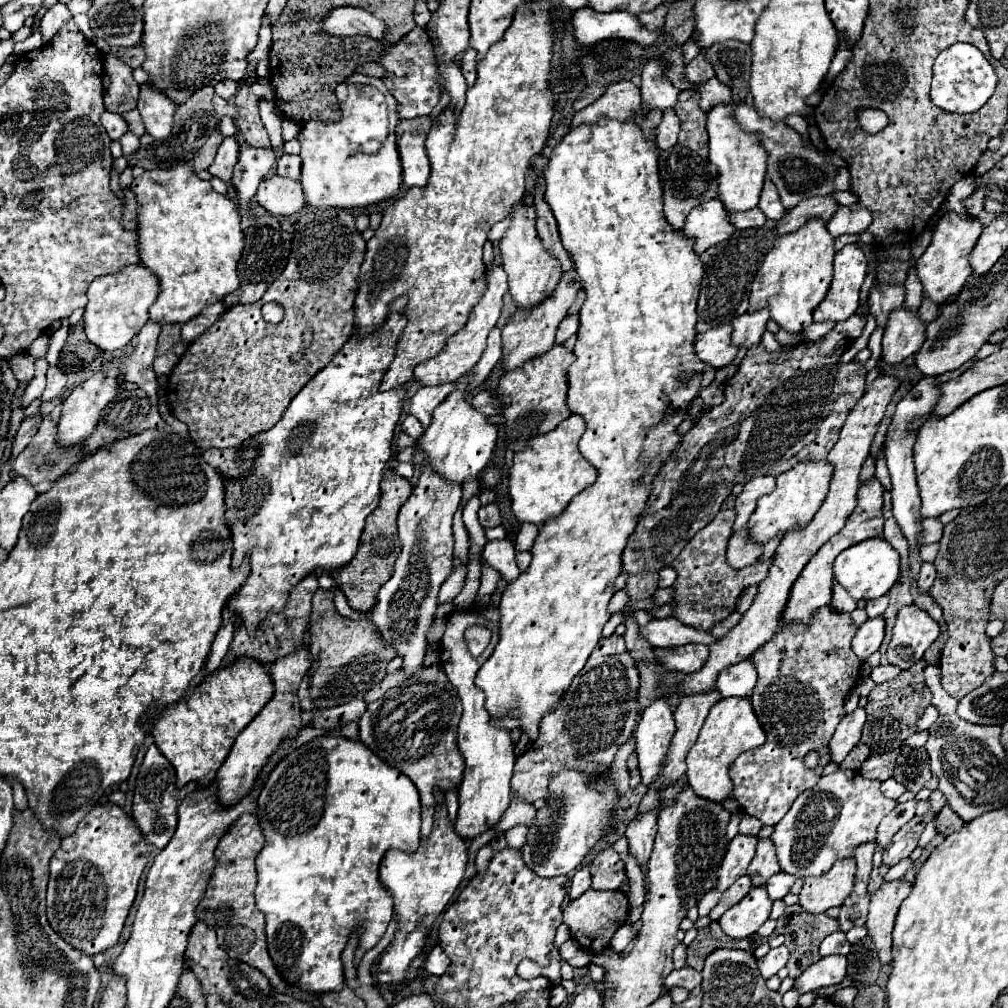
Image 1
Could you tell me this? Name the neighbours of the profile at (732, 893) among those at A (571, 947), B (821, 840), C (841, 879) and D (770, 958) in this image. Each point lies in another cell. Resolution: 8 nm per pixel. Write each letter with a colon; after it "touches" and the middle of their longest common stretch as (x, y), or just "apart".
A: apart
B: apart
C: apart
D: apart

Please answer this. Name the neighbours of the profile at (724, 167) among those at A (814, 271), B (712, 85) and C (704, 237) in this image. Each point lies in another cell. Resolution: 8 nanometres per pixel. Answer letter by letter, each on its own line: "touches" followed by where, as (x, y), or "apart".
A: apart
B: touches (722, 105)
C: touches (723, 207)

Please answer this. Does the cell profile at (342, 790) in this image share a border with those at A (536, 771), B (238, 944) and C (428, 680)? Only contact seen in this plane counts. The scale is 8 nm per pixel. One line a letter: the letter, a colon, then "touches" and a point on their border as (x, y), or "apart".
A: apart
B: touches (256, 868)
C: touches (401, 774)

